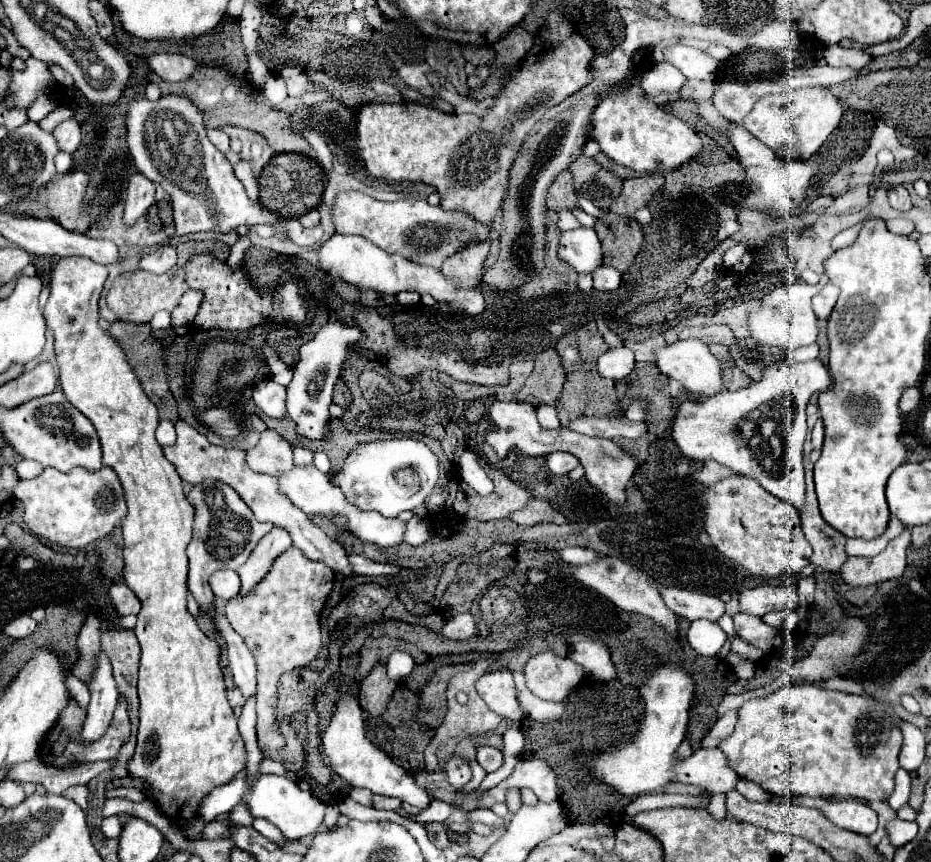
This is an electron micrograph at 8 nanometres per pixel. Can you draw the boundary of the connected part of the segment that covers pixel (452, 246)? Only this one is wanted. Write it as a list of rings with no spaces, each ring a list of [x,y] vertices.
[[[340,192],[332,208],[332,222],[338,234],[364,236],[378,248],[384,248],[384,252],[400,252],[400,256],[408,256],[408,260],[432,268],[442,268],[448,256],[462,252],[468,244],[492,240],[492,226],[466,216],[466,212],[448,212],[442,206],[432,206],[416,198],[380,202],[360,192]]]

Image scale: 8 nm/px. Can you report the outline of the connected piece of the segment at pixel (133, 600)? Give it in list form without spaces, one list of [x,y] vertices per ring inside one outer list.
[[[124,582],[114,584],[108,590],[108,596],[110,596],[112,606],[114,606],[118,616],[128,616],[128,614],[138,614],[140,612],[140,600],[136,598],[136,594]]]

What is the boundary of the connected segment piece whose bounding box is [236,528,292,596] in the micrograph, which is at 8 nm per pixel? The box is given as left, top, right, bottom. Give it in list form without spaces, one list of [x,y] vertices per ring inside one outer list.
[[[272,528],[252,550],[246,564],[242,564],[236,570],[242,580],[240,594],[244,596],[244,592],[252,592],[252,588],[262,580],[262,576],[266,576],[268,568],[272,568],[276,556],[280,556],[290,546],[292,546],[292,540],[290,540],[288,532],[282,528]]]

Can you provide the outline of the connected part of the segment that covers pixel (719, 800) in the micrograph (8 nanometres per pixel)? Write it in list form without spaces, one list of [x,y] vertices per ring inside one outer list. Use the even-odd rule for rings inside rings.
[[[714,794],[712,796],[712,816],[716,818],[726,818],[726,806],[724,806],[724,794]]]

